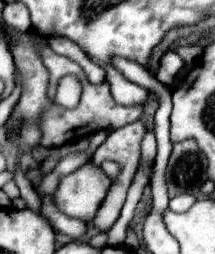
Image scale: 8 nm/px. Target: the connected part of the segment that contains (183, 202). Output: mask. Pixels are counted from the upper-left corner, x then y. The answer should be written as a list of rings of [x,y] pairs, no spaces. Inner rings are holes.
[[[183,194],[183,196],[175,196],[169,200],[169,208],[173,212],[187,212],[193,204],[195,204],[195,196],[193,194]]]

